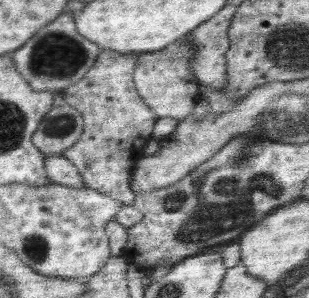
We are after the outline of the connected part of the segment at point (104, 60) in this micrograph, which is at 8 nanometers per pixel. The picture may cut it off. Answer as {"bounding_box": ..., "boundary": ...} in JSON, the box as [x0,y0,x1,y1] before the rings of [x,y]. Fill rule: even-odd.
{"bounding_box":[60,50,157,205],"boundary":[[[103,50],[90,70],[60,95],[61,99],[82,112],[85,132],[63,156],[78,169],[85,187],[106,193],[131,205],[135,195],[130,181],[135,163],[144,157],[142,148],[150,140],[157,114],[141,99],[133,81],[134,57]]]}

